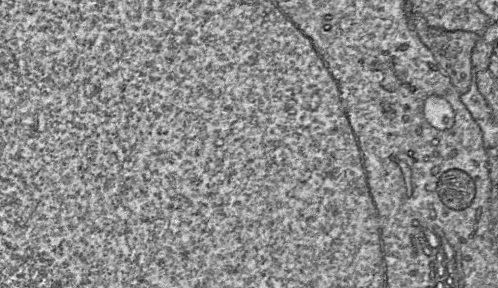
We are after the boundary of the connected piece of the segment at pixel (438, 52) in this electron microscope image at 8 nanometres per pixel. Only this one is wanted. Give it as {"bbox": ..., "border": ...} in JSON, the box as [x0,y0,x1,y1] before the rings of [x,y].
{"bbox":[405,4,481,94],"border":[[[406,4],[405,17],[410,29],[416,32],[422,43],[432,52],[441,70],[449,77],[459,94],[466,93],[470,88],[472,78],[472,51],[481,34],[469,31],[446,31],[431,27],[421,14]]]}

